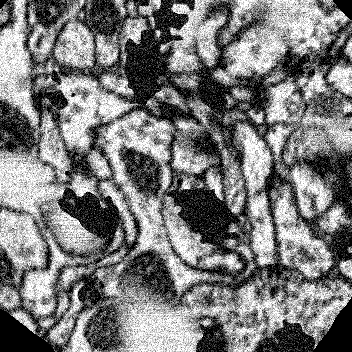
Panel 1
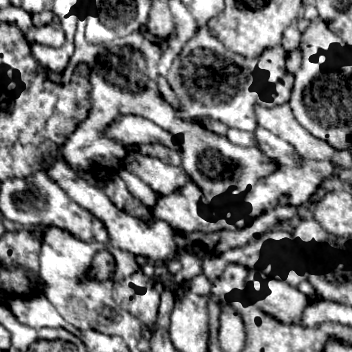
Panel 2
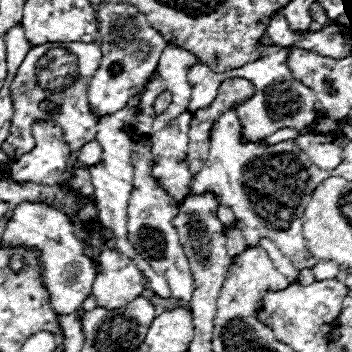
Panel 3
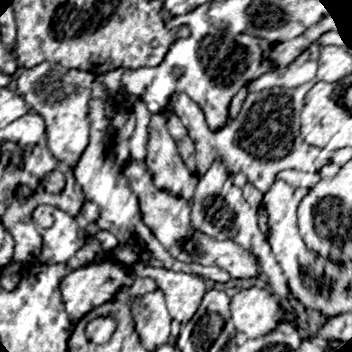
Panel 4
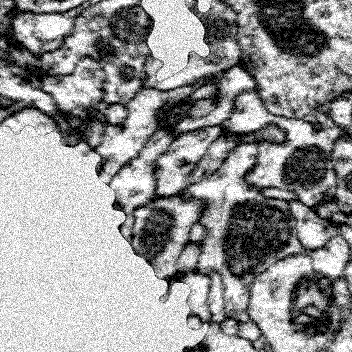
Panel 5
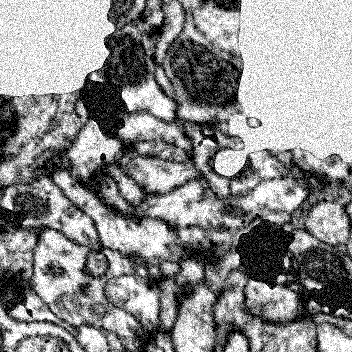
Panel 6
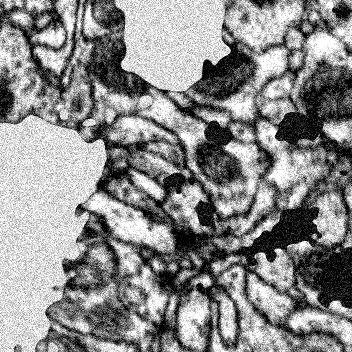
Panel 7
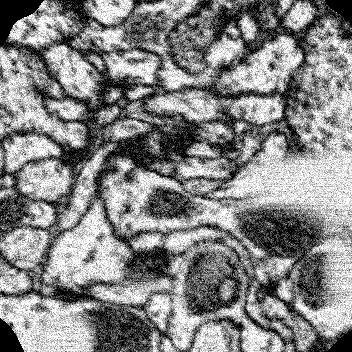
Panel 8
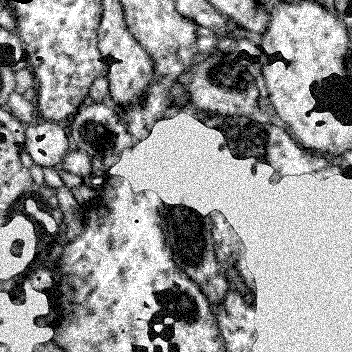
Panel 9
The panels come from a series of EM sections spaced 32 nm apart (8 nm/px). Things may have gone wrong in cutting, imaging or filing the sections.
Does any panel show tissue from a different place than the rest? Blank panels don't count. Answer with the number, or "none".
9

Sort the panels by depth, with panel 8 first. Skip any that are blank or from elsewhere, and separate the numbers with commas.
8, 1, 7, 2, 6, 4, 5, 3

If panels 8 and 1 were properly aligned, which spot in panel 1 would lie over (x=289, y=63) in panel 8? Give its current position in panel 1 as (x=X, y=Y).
(x=306, y=266)

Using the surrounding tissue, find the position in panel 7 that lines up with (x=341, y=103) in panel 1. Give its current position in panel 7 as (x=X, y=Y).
(x=96, y=330)

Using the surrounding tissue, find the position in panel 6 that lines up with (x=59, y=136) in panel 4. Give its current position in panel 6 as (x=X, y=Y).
(x=72, y=231)

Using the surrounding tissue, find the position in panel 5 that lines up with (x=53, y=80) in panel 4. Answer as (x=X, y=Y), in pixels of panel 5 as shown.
(x=220, y=31)

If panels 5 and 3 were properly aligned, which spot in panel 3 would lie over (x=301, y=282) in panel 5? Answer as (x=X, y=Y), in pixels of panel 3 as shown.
(x=344, y=199)

